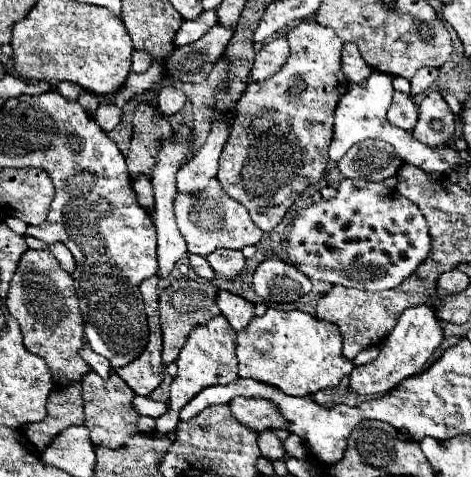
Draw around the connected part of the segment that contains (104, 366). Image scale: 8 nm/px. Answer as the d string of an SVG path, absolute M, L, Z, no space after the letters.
M84 345L82 349L80 349L80 357L100 375L100 377L104 377L104 379L108 379L108 375L110 375L110 361L106 361L106 357L102 357L102 355L98 355L98 353L94 353L88 345Z

